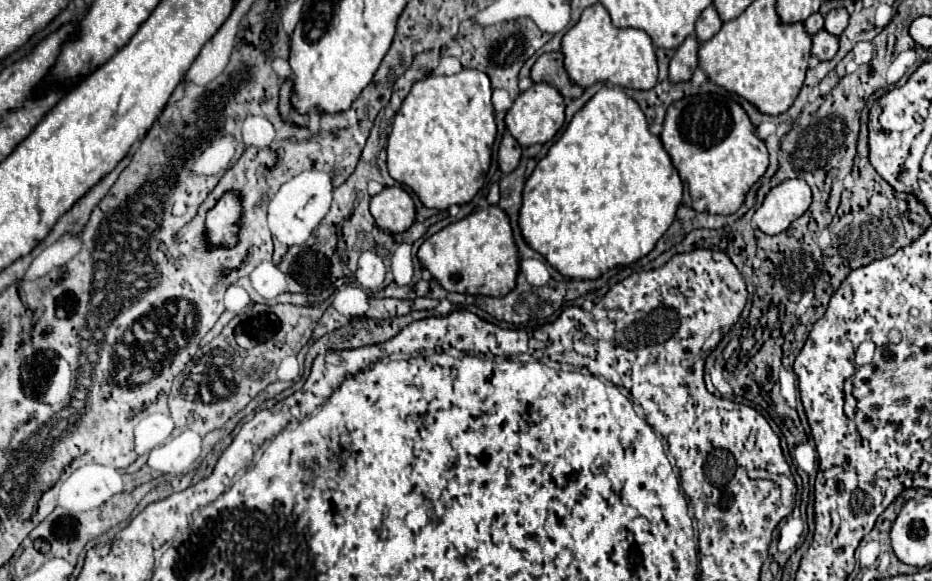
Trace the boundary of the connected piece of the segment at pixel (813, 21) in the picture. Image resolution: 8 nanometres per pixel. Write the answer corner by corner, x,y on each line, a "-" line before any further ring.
816,12
804,22
804,26
806,26
806,30
810,30
810,34
816,34
818,30
824,28
824,16
820,12

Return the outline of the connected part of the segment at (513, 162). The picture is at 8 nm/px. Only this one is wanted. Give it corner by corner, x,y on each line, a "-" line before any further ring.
504,134
502,136
502,142
500,142
500,150
498,150
498,164
500,164
500,170
504,174
512,172
518,168
520,164
520,158
522,158
522,146
516,142
516,138
512,134

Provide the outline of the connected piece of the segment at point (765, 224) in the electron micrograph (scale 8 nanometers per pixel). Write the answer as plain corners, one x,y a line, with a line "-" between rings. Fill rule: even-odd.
784,180
776,188
772,188
764,200
764,204
756,210
754,214
754,224
764,232
764,234
780,234
784,232
796,218
800,218
812,202
812,192
804,180

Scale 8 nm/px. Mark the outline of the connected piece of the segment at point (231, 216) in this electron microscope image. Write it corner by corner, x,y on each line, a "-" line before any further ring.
236,194
222,196
206,216
206,238
208,238
208,242
212,246
234,246
234,242
238,242
238,226
236,226
238,218
240,218
240,198

